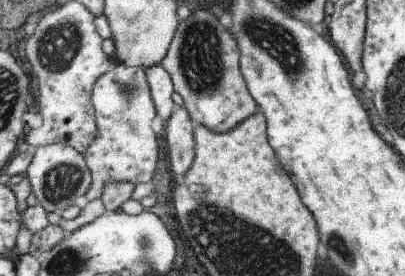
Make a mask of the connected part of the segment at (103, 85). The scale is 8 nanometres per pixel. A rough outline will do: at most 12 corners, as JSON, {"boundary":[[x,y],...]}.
{"boundary":[[144,67],[95,84],[99,137],[84,155],[101,199],[115,181],[153,182],[158,111]]}

